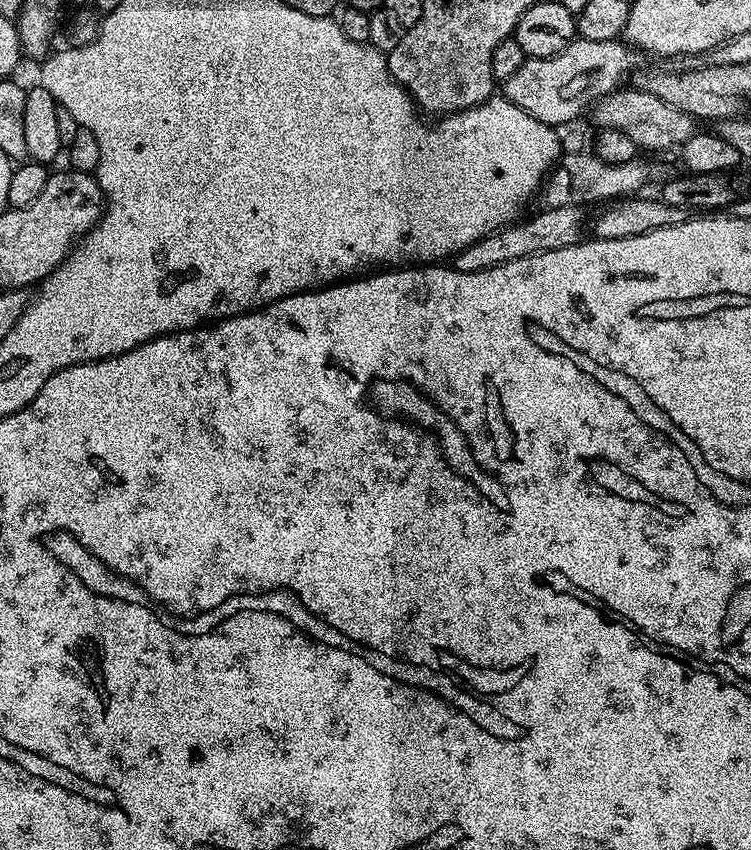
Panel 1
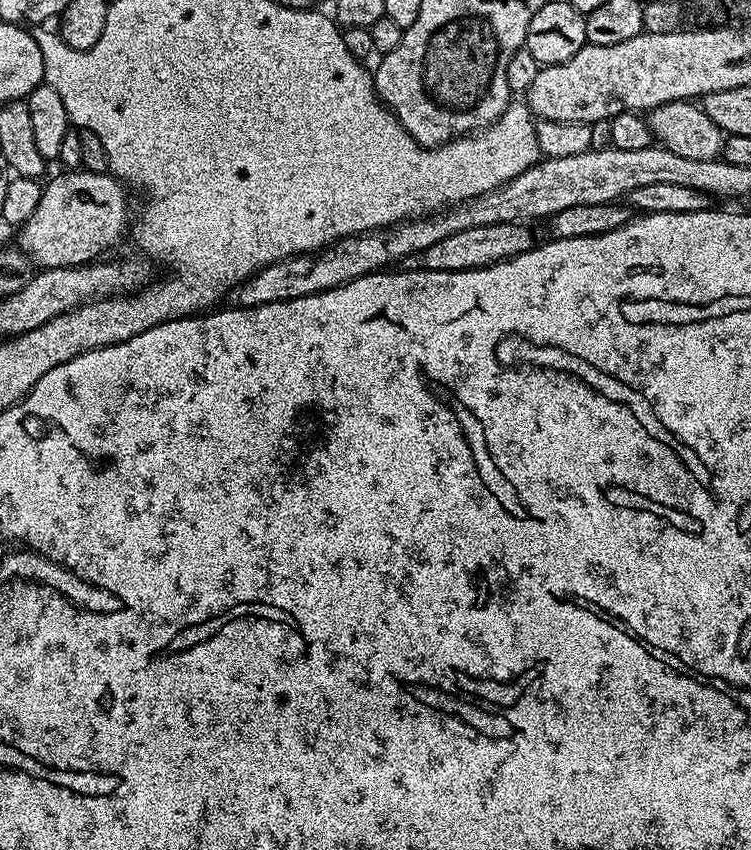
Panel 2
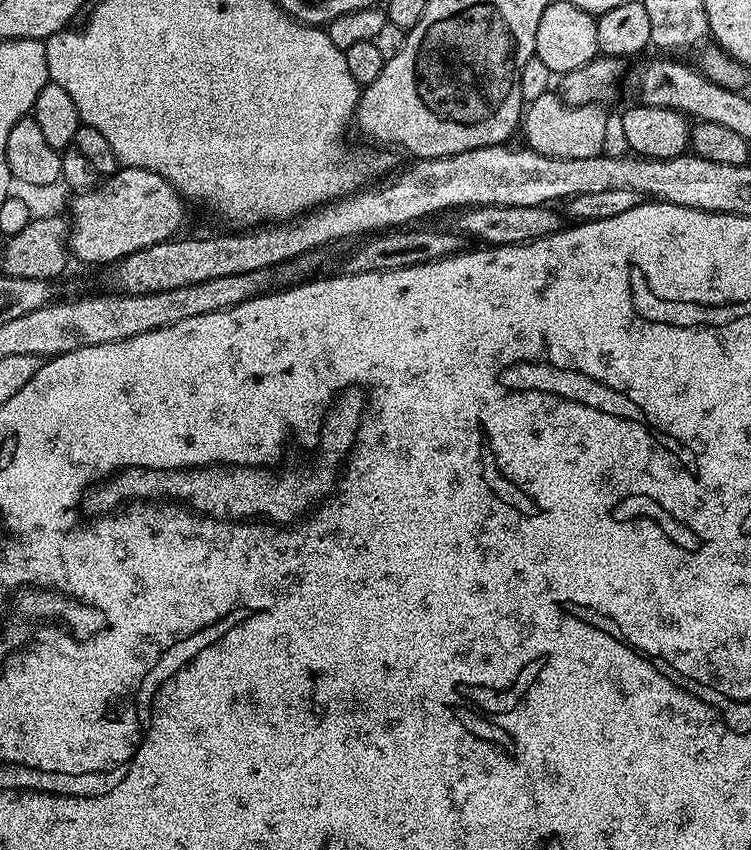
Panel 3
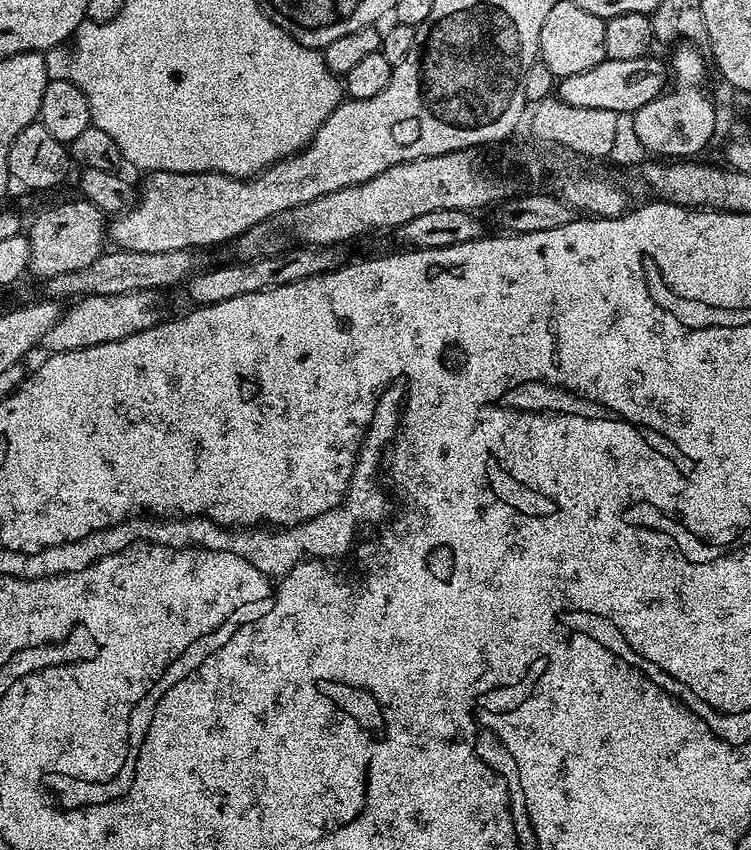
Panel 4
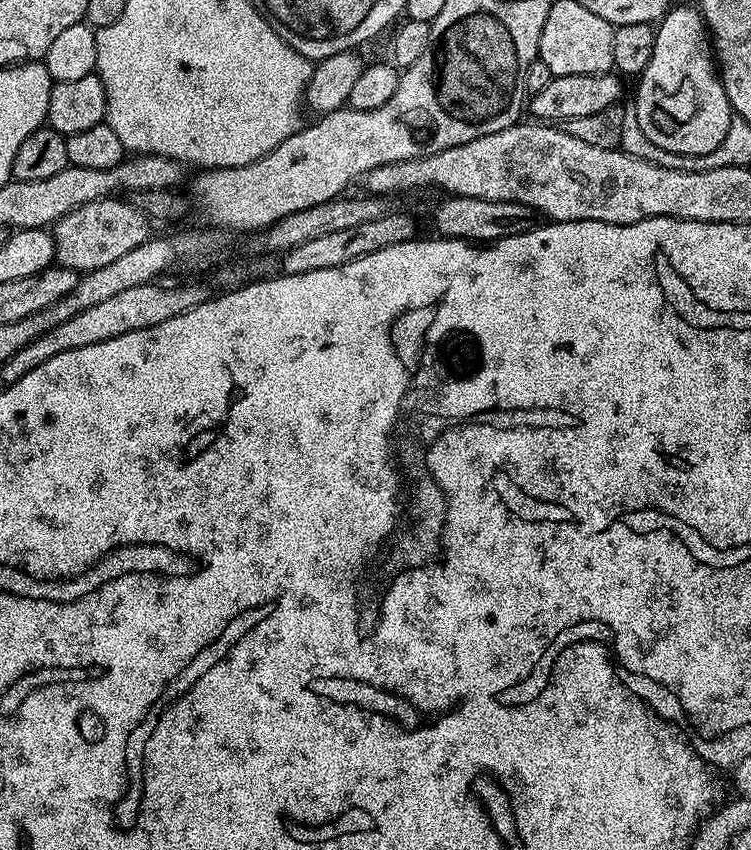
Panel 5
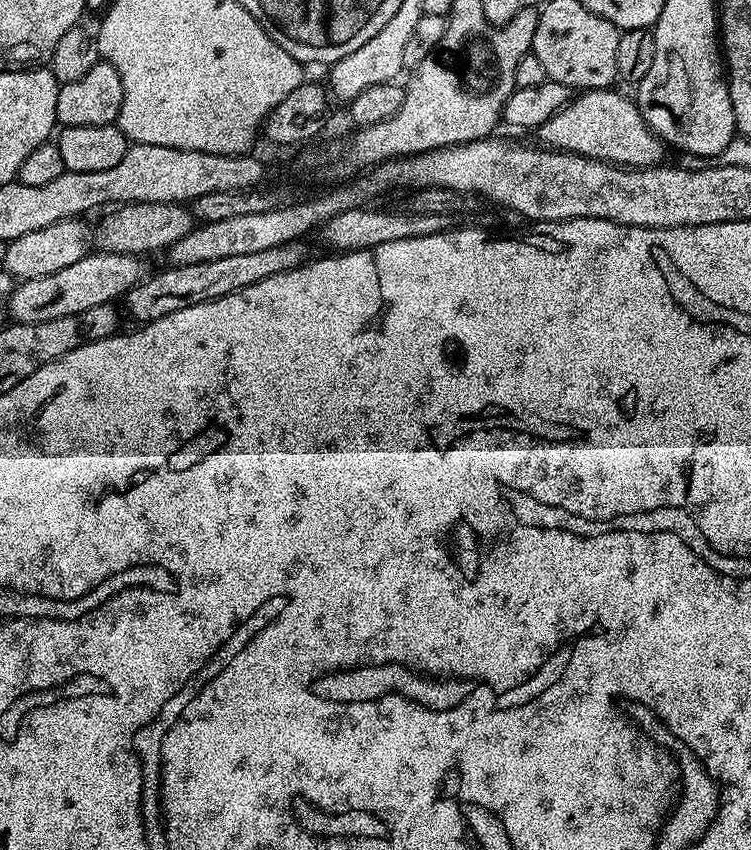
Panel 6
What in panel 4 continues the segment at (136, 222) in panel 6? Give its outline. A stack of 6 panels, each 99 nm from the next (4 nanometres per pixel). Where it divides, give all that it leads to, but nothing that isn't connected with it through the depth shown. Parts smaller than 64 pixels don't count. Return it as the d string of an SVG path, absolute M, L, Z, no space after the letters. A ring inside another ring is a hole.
M75 198L76 200L64 200L45 212L36 216L36 225L26 232L28 245L30 246L30 258L28 259L28 272L31 275L47 278L54 274L70 274L70 270L83 270L90 266L106 250L106 213L98 210L89 200Z

